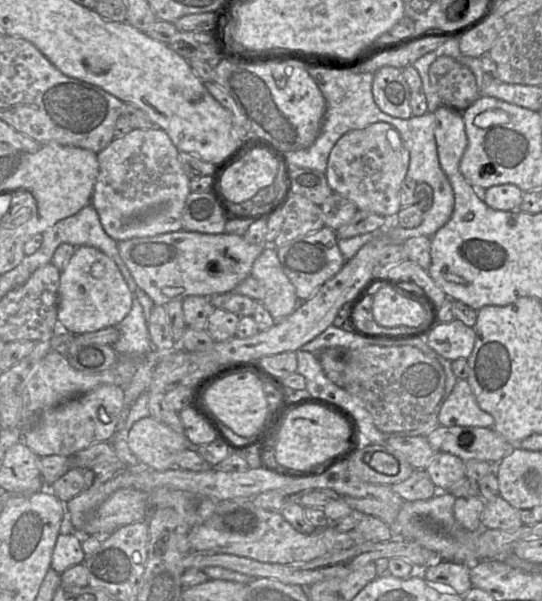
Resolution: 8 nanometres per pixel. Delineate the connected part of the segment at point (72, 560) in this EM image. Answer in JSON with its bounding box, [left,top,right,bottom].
[50,532,86,574]

